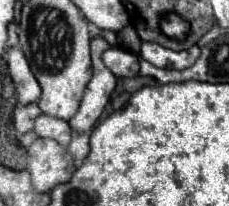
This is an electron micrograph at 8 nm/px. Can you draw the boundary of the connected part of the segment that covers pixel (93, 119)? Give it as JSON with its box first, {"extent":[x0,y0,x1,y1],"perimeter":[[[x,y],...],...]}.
{"extent":[70,36,116,166],"perimeter":[[[96,36],[92,38],[92,68],[94,68],[94,76],[88,82],[80,108],[78,112],[72,116],[70,126],[72,126],[72,142],[70,142],[70,154],[74,156],[74,164],[80,166],[82,160],[88,156],[90,152],[90,134],[94,124],[98,122],[98,118],[102,116],[104,106],[108,104],[112,92],[116,90],[116,76],[104,66],[102,62],[102,52],[108,50],[110,44],[102,38]]]}

